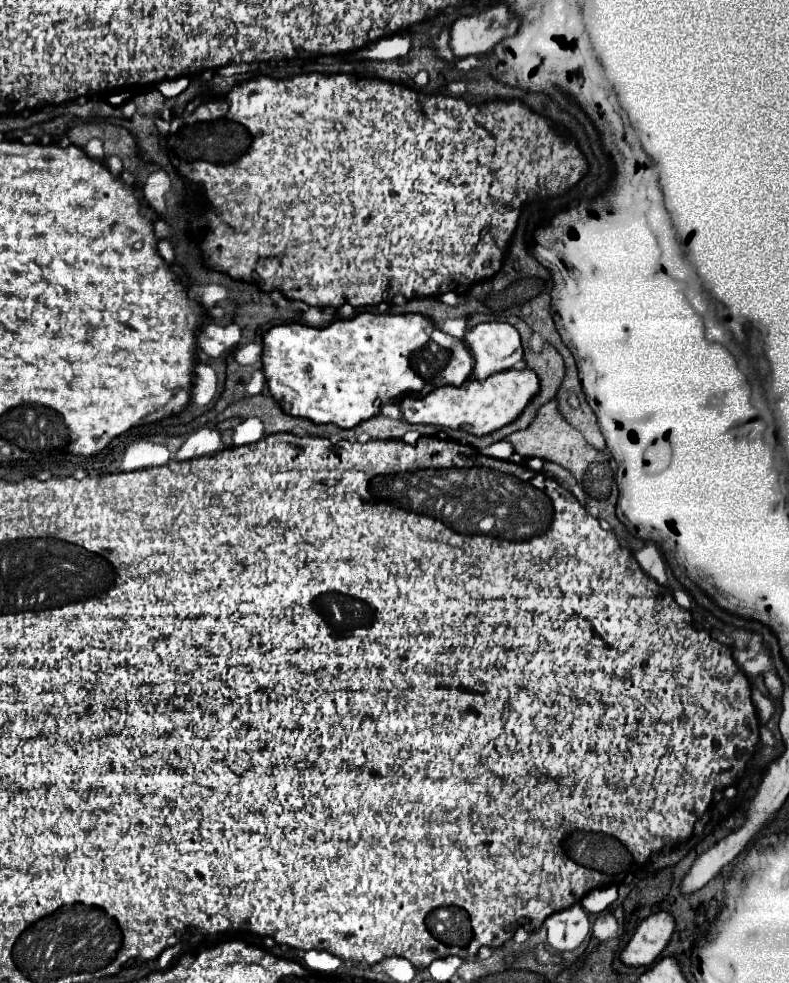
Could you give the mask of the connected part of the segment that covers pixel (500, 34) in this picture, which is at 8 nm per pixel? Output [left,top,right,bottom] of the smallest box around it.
[449,6,519,58]

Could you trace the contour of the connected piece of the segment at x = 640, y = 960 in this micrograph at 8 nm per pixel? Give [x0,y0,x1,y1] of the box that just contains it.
[619,912,675,966]

